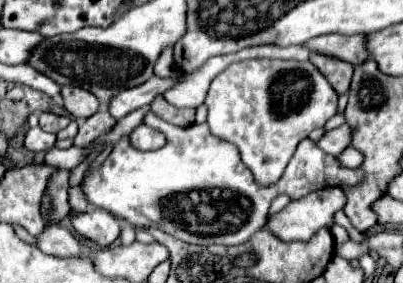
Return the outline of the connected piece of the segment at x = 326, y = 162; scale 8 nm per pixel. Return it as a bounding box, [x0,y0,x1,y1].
[83,111,365,243]

